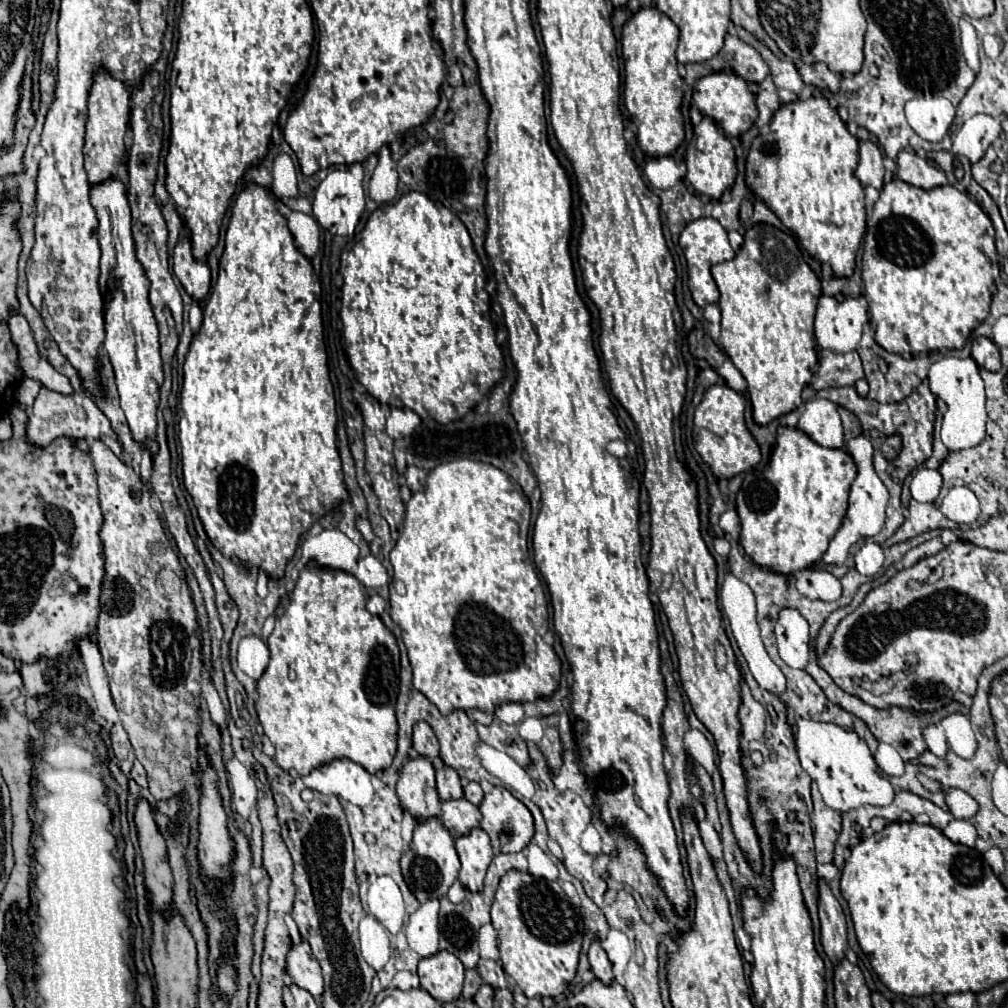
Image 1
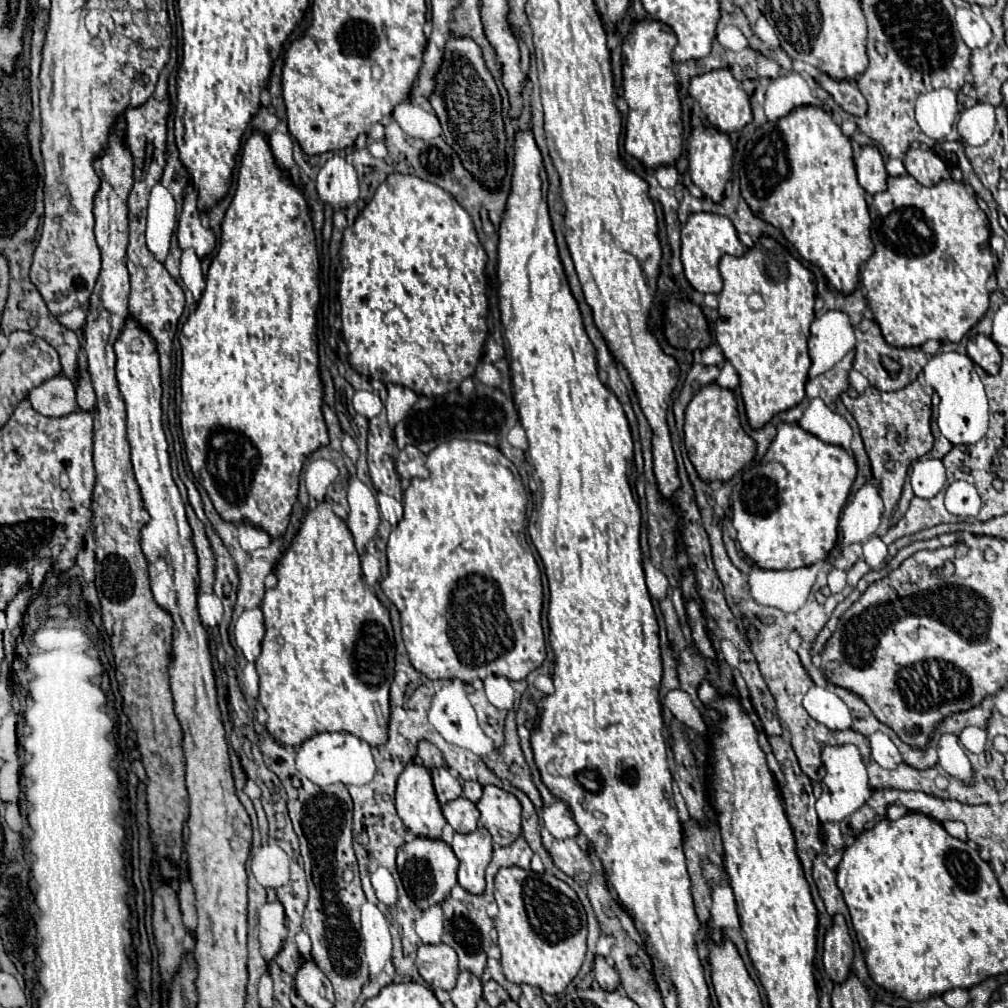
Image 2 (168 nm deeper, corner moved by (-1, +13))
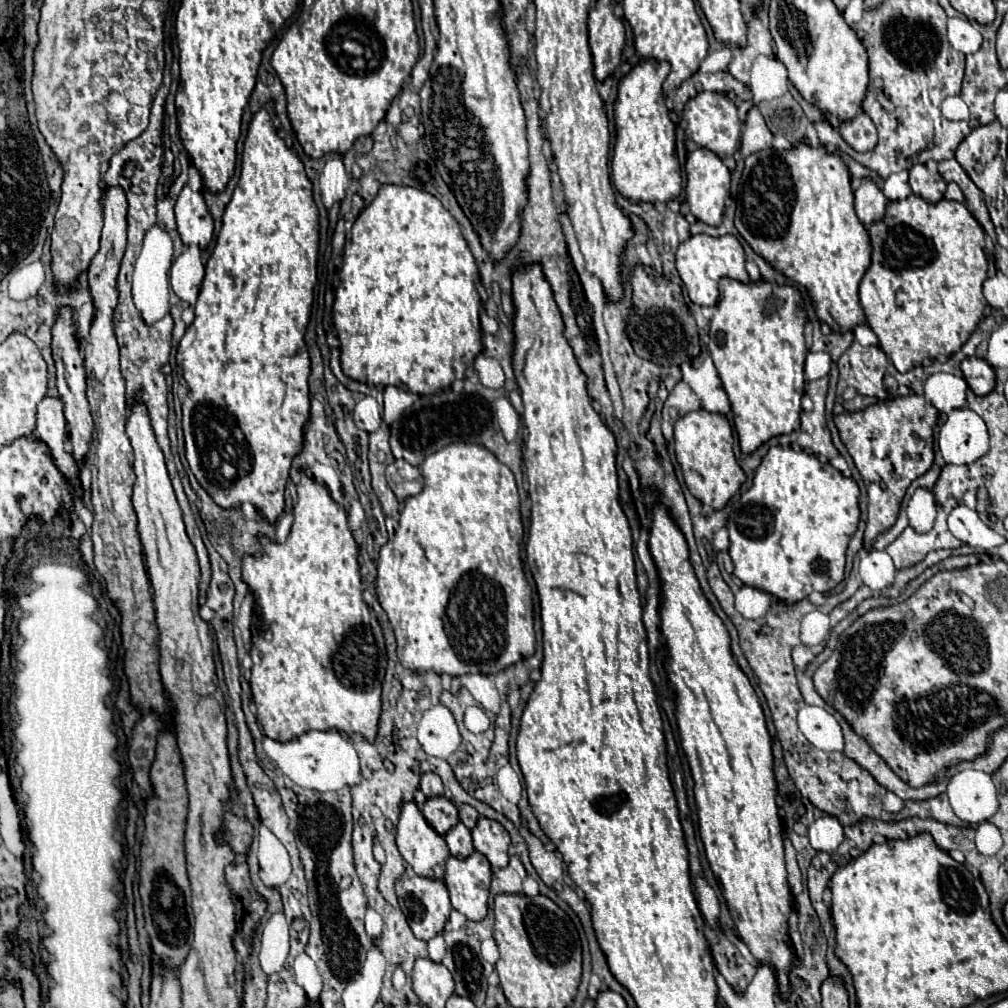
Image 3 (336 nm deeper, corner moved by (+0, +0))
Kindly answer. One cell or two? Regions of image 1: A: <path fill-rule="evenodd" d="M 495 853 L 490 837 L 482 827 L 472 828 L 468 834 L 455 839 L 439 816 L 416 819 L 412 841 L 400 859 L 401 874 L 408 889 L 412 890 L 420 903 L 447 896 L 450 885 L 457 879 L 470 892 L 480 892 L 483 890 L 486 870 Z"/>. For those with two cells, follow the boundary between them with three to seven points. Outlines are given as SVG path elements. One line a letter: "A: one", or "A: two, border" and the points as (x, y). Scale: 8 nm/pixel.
A: two, border (455, 839), (454, 845), (460, 863), (457, 871), (458, 878)

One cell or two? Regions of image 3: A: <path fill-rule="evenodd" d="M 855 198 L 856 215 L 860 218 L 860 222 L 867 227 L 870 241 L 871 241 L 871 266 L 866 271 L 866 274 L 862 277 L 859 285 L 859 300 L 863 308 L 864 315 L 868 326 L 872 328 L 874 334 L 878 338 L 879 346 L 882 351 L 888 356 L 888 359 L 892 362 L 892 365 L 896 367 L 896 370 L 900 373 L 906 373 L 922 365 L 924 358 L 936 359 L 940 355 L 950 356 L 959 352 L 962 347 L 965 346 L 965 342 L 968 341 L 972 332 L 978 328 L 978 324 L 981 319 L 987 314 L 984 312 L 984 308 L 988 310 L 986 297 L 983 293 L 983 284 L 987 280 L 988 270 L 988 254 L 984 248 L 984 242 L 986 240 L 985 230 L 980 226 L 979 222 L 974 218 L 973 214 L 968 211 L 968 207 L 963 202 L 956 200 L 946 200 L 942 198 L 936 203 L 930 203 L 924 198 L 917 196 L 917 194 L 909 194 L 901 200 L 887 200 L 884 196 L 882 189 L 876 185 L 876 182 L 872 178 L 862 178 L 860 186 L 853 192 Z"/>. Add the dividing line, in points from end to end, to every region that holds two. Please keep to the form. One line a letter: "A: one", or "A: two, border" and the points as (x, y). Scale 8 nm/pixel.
A: two, border (889, 201), (886, 204), (884, 215), (867, 227)

